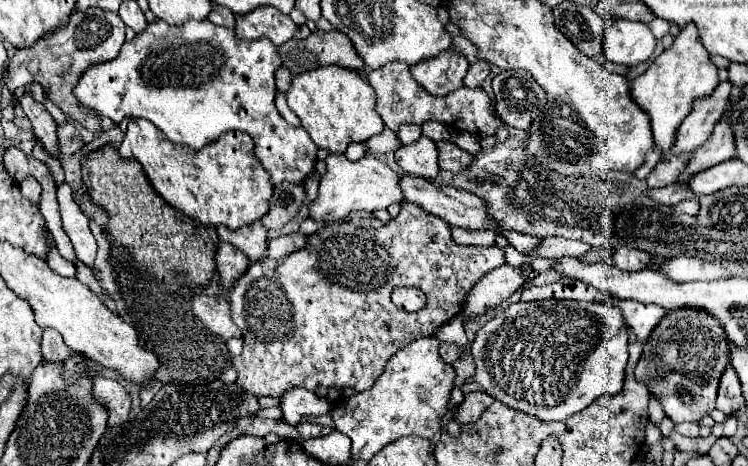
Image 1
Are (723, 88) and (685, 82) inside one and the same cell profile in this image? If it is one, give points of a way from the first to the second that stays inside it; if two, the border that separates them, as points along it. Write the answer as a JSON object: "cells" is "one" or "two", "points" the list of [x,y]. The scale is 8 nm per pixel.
{"cells":"two","points":[[676,136],[679,126],[691,113],[691,110],[693,110],[693,104],[703,96],[711,95],[711,92],[715,91],[717,84],[720,82]]}

